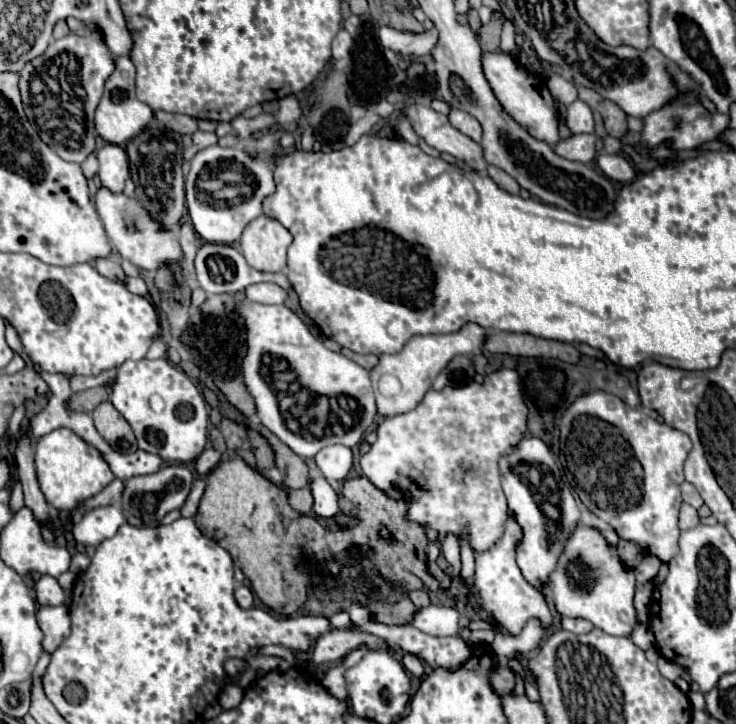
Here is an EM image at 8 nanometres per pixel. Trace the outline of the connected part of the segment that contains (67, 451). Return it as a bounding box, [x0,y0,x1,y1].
[35,428,115,512]

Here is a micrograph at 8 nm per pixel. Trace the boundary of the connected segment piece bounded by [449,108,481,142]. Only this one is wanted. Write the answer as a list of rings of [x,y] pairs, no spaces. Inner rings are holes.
[[[451,110],[451,114],[449,114],[449,120],[451,120],[451,124],[459,130],[459,132],[463,132],[465,136],[469,136],[469,138],[473,138],[475,142],[481,142],[481,126],[479,126],[479,122],[473,118],[473,116],[469,116],[467,112],[463,112],[463,110]]]

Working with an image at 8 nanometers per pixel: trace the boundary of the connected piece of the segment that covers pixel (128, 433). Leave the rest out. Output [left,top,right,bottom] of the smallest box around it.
[93,402,137,454]

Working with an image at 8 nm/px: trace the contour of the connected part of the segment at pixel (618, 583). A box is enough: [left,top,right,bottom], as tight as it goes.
[549,522,637,636]

